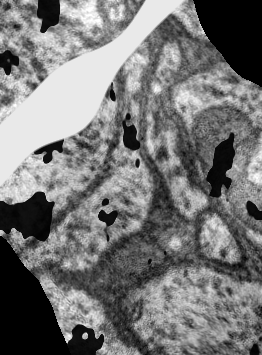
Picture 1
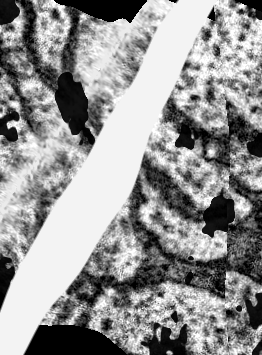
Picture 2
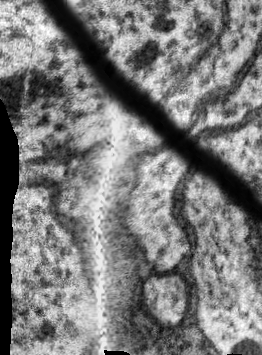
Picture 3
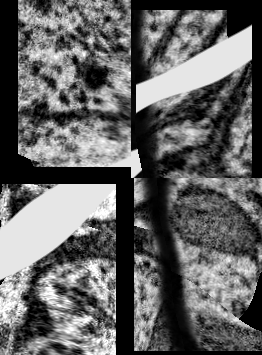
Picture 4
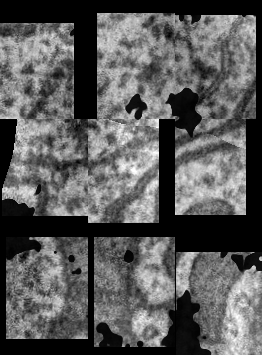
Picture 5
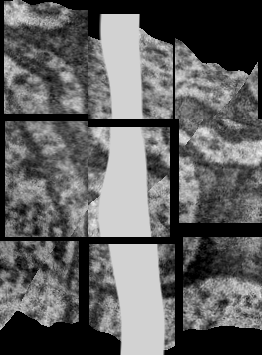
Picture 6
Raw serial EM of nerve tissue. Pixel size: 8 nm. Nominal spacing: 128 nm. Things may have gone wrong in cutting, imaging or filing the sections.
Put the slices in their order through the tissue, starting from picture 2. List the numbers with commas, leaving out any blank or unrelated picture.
2, 3, 5, 6, 1, 4

